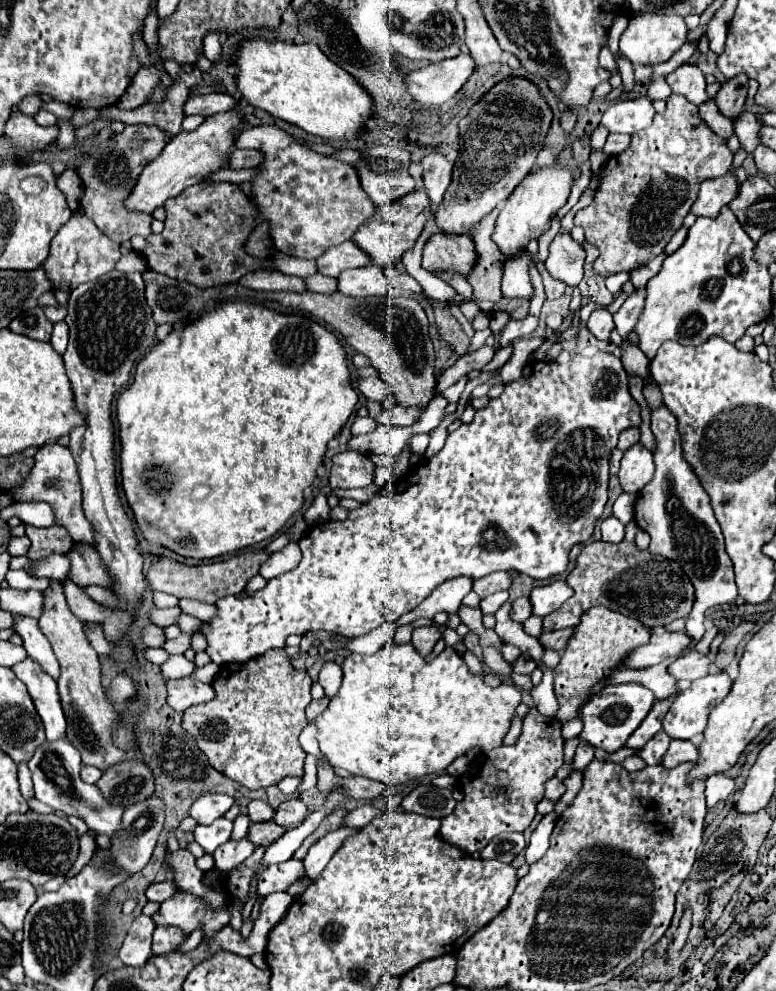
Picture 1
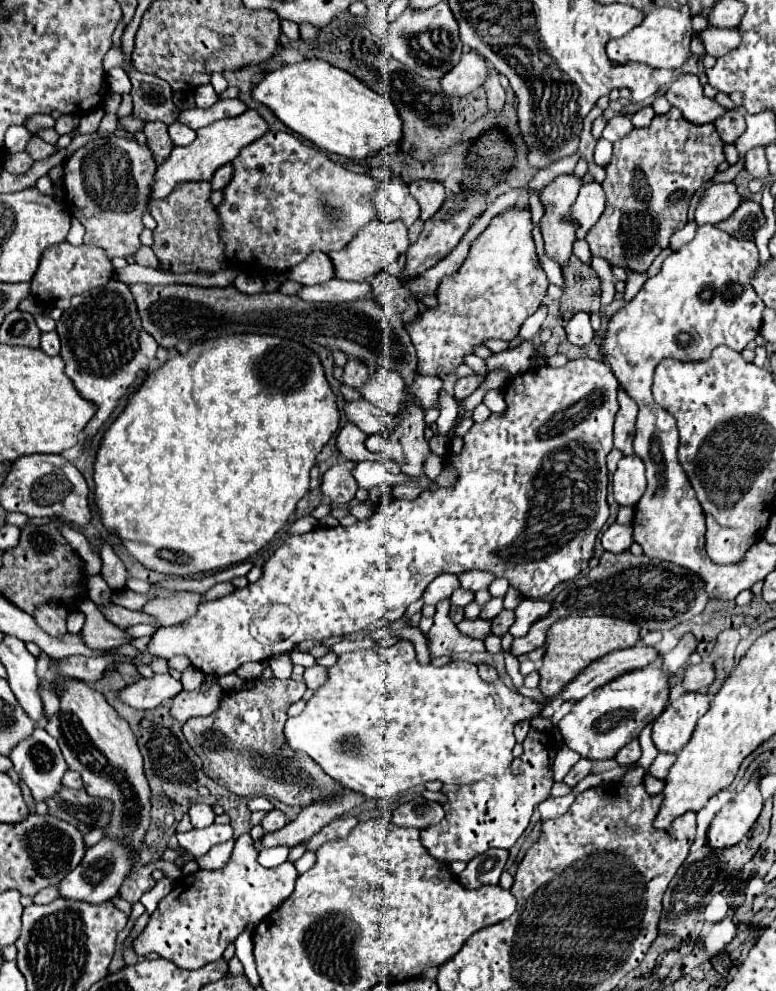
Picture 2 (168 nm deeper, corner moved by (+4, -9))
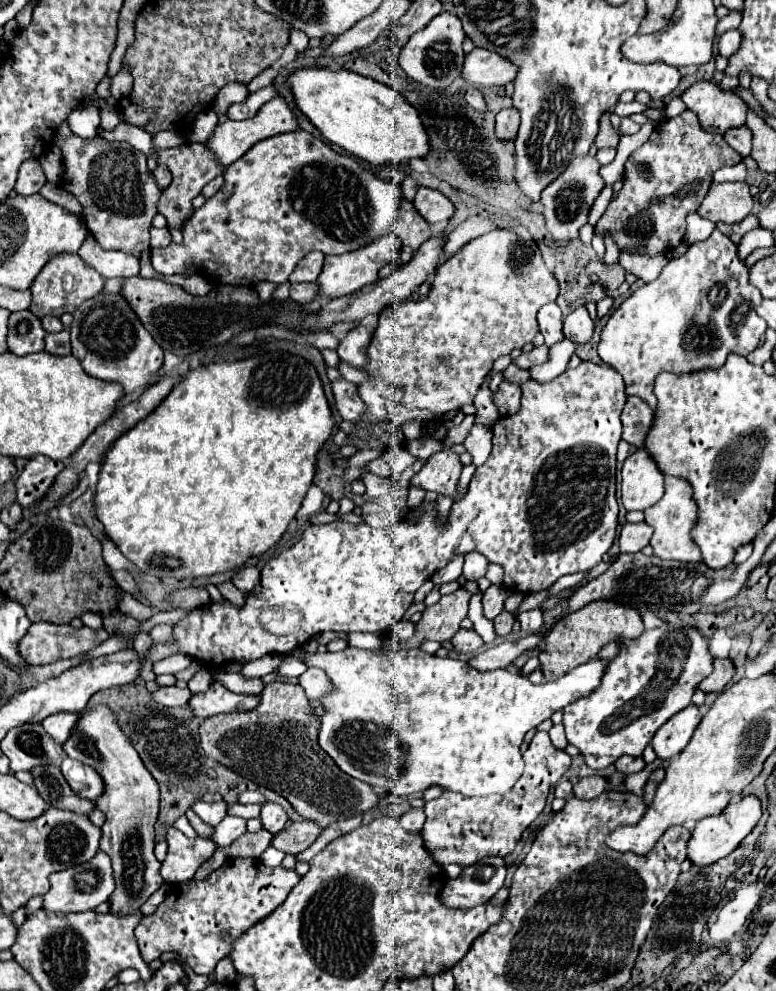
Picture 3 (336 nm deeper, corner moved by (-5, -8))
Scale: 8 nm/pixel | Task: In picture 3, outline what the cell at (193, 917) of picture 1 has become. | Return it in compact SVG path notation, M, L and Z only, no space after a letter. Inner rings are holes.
M229 857L217 871L205 881L187 881L177 885L165 901L151 915L143 915L135 929L141 957L151 963L165 951L179 953L197 975L209 975L215 965L229 955L231 941L221 939L221 931L227 931L233 939L243 935L249 927L273 913L299 883L295 871L281 867L265 867L259 859L233 859Z

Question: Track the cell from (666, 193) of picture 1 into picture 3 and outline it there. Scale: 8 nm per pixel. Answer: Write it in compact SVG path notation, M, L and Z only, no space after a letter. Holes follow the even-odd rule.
M683 111L677 117L661 121L655 131L651 133L649 141L641 145L637 151L633 151L625 163L625 179L623 179L623 189L615 201L609 203L605 215L601 221L595 225L597 235L609 233L619 249L627 249L631 253L641 253L641 255L659 255L665 251L675 249L685 235L685 217L689 213L695 213L701 201L705 199L705 193L711 187L713 173L719 167L727 165L737 165L741 161L741 155L733 151L721 135L713 135L703 131L699 125L699 119L693 111Z

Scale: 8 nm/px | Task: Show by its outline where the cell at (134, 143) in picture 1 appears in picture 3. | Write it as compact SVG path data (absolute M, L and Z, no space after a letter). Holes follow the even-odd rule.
M57 137L55 145L63 153L63 189L75 195L83 205L83 219L103 249L117 249L139 257L149 247L151 221L157 215L161 189L147 169L143 153L127 143L107 143L101 137L83 141L83 137Z

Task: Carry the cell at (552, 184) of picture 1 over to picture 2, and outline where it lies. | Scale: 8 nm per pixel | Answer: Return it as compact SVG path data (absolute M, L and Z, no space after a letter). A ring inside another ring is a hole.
M512 206L492 218L490 226L472 242L470 252L452 278L444 278L438 288L438 308L428 308L414 324L406 324L418 350L420 374L448 374L464 362L472 346L486 338L512 340L522 322L532 316L548 288L548 278L536 268L536 248L532 238L530 208Z

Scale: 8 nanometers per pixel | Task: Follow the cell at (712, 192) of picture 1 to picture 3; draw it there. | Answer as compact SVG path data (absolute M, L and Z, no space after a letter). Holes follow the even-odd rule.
M745 181L739 183L713 183L697 213L713 223L737 223L753 211L753 197Z

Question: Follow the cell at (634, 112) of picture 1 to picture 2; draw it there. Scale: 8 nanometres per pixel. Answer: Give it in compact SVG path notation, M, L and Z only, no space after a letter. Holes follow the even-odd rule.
M614 116L614 118L608 120L602 136L606 140L610 140L610 142L616 142L616 140L624 138L630 130L634 130L634 124L632 124L632 120L628 116Z

